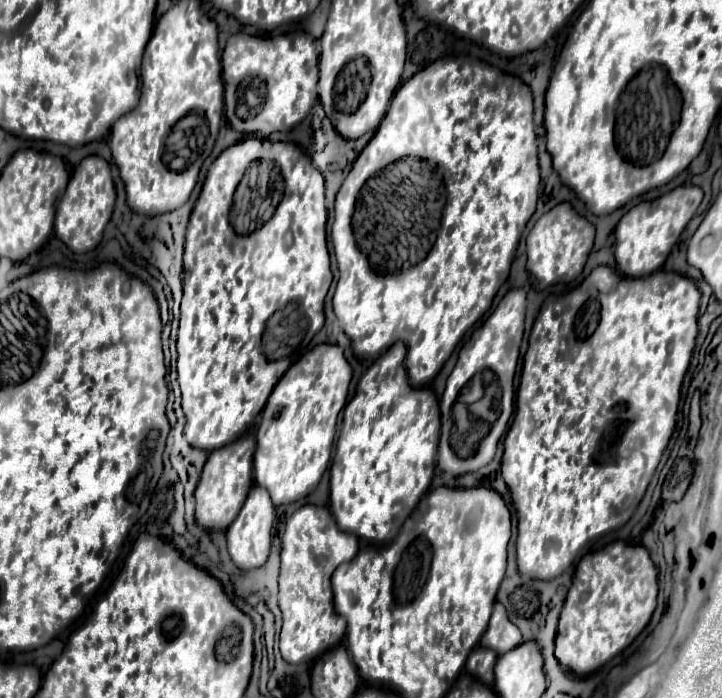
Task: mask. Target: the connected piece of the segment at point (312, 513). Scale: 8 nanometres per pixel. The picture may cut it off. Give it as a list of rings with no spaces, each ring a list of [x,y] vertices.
[[[303,505],[287,517],[285,533],[281,535],[281,575],[279,575],[279,607],[283,613],[283,629],[279,637],[281,657],[287,663],[313,663],[329,647],[341,643],[345,635],[345,619],[333,609],[331,575],[345,563],[355,559],[359,551],[359,539],[341,531],[325,507]]]

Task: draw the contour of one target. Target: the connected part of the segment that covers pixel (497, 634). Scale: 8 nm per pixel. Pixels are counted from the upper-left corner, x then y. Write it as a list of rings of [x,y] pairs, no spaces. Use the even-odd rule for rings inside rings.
[[[495,603],[493,615],[489,621],[489,627],[485,635],[481,637],[481,647],[483,649],[493,649],[497,657],[505,655],[505,651],[511,651],[513,647],[519,647],[523,643],[519,629],[509,621],[507,611],[501,603]]]

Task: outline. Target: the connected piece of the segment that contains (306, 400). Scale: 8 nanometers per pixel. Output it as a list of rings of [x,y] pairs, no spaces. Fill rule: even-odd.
[[[319,345],[305,353],[273,389],[257,427],[255,483],[267,489],[275,507],[287,507],[313,493],[329,467],[335,425],[347,403],[351,367],[339,345]]]

